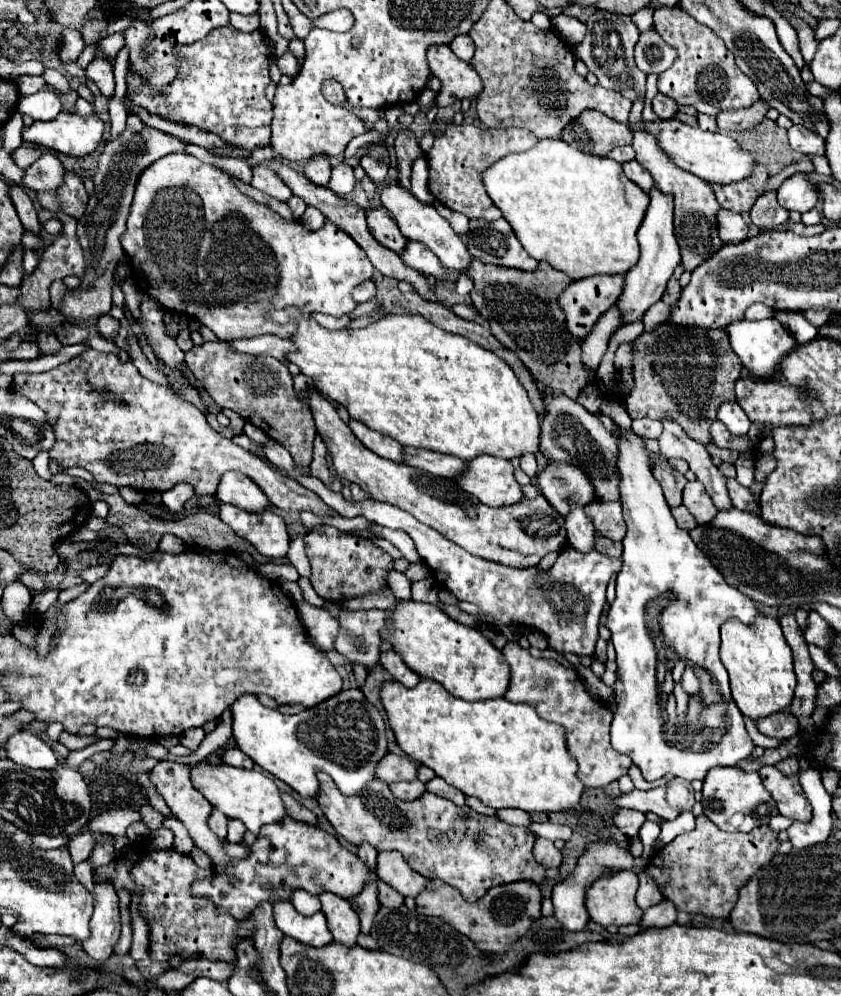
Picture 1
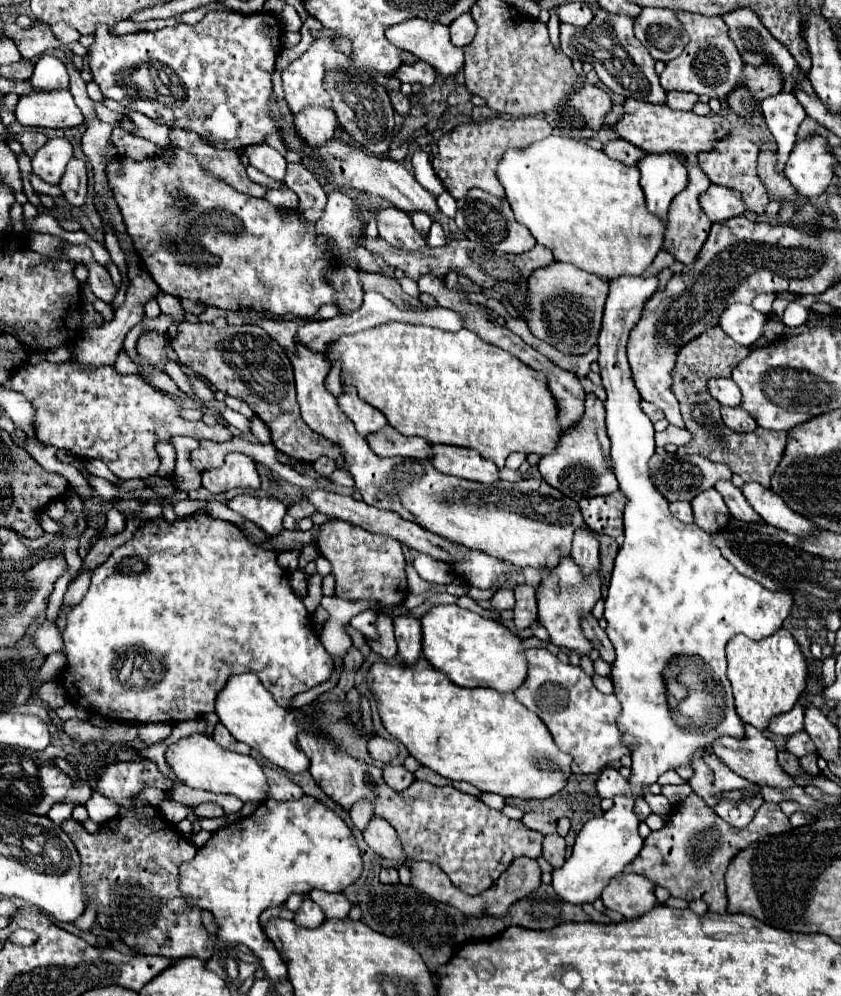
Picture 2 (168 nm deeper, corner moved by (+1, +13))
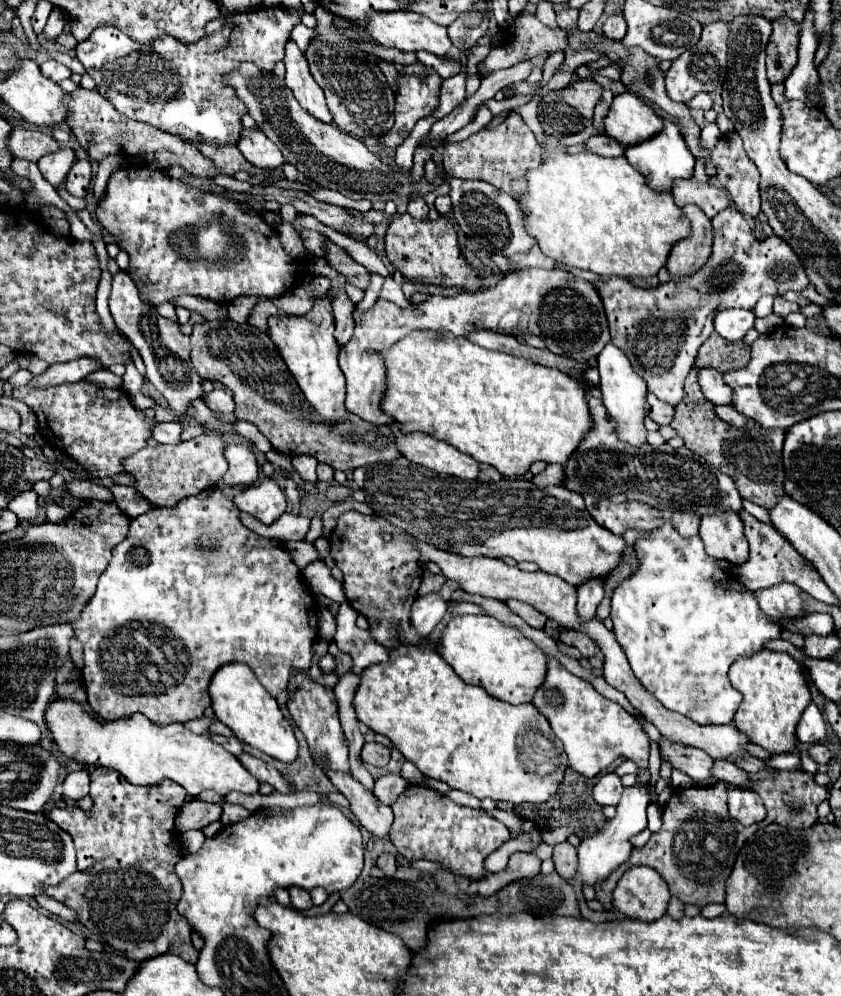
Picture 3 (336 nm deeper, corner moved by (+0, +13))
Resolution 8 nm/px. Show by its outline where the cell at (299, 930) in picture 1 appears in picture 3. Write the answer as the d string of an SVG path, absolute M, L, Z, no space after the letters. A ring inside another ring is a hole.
M291 887L289 893L291 893L293 907L297 907L297 909L309 909L309 907L313 907L313 901L311 901L311 897L309 897L309 893L305 889Z

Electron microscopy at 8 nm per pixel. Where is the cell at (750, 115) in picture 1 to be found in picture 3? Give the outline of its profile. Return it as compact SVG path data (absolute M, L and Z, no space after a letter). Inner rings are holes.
M787 19L773 23L773 33L767 45L767 79L771 85L783 83L797 65L799 25Z

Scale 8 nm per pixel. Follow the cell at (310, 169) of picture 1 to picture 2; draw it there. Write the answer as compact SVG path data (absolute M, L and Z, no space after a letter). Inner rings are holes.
M308 107L294 115L298 133L312 147L324 145L336 133L336 113L328 107Z

